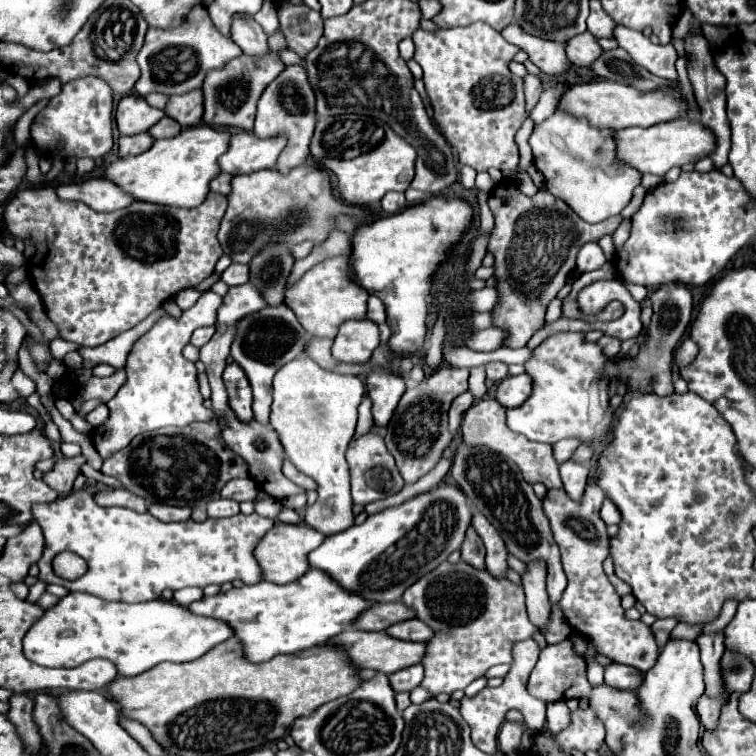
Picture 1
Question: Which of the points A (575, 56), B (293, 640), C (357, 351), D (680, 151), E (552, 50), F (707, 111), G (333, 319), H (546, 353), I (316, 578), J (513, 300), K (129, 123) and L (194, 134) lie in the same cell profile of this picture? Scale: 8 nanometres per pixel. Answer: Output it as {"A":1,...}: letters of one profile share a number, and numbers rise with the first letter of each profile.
{"A":1,"B":2,"C":3,"D":4,"E":5,"F":6,"G":7,"H":8,"I":2,"J":9,"K":10,"L":11}

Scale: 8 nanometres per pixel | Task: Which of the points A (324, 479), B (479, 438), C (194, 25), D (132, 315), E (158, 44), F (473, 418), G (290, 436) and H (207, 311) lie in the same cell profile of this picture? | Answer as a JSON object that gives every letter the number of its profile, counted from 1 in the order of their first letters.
{"A":1,"B":2,"C":3,"D":4,"E":3,"F":2,"G":1,"H":5}

